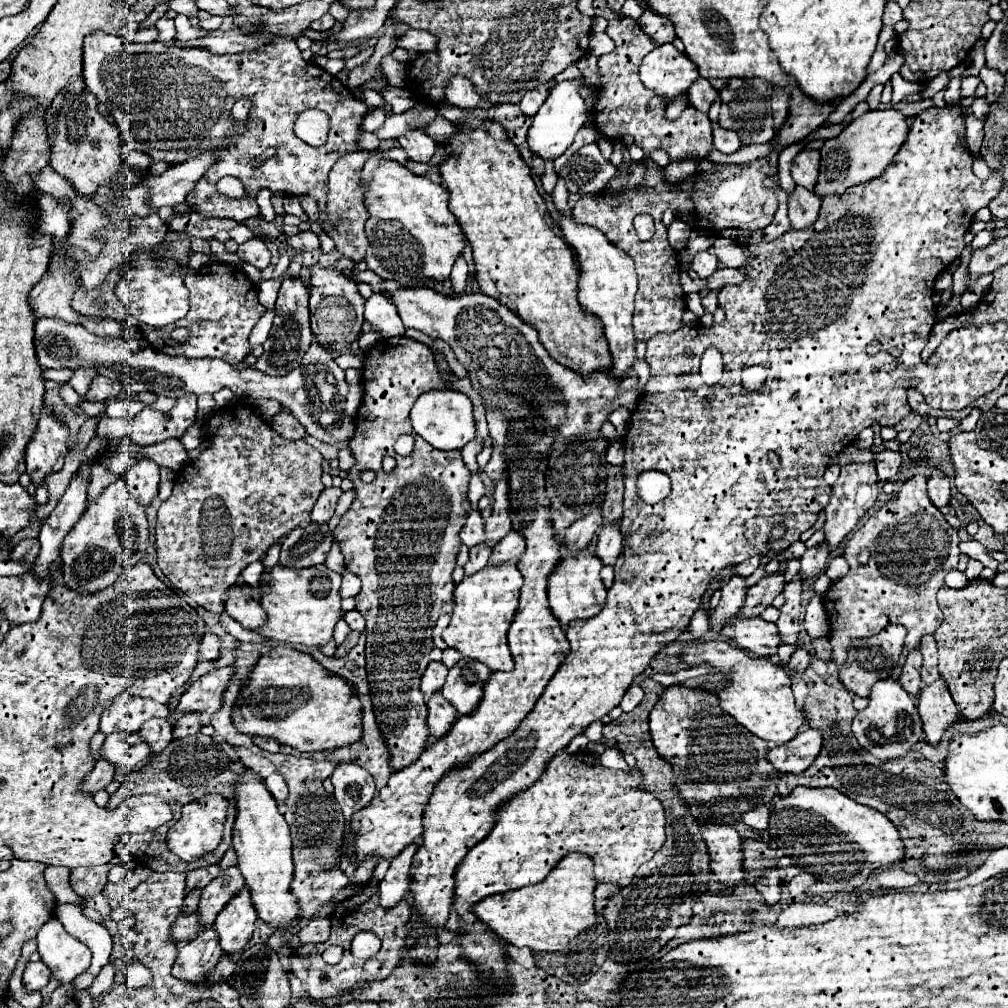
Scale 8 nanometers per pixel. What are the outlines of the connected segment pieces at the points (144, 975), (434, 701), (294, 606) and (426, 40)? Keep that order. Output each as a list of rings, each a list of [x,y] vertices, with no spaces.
[[[132,963],[132,965],[128,967],[128,981],[126,981],[126,983],[128,983],[132,989],[146,987],[146,985],[150,985],[150,981],[152,981],[152,973],[150,973],[150,969],[144,967],[142,963]]]
[[[434,693],[428,699],[428,727],[434,739],[444,737],[452,729],[452,723],[456,721],[456,717],[458,717],[456,709],[452,709],[448,701],[444,701],[442,693]]]
[[[276,565],[270,573],[264,573],[270,583],[270,593],[262,595],[262,609],[268,613],[264,629],[258,633],[266,639],[298,643],[306,647],[324,647],[334,633],[336,623],[342,619],[342,597],[338,595],[342,575],[330,571],[326,565],[308,569],[286,569]]]
[[[410,29],[406,35],[400,37],[398,41],[398,47],[404,47],[404,49],[412,49],[412,51],[428,51],[428,53],[434,53],[436,47],[438,47],[438,39],[428,33],[428,31],[418,31],[418,29]]]

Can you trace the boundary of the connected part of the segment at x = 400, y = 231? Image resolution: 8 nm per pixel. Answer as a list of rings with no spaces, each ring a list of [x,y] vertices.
[[[378,151],[364,165],[362,183],[368,185],[366,207],[370,213],[366,221],[366,237],[370,241],[366,251],[368,269],[404,287],[426,279],[448,281],[452,265],[466,245],[464,231],[448,209],[448,191],[428,177],[418,177],[404,165],[380,157]]]

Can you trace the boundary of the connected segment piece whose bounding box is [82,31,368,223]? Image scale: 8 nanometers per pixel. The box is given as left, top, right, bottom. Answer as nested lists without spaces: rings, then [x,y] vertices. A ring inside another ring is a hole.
[[[96,31],[84,37],[82,75],[86,89],[92,91],[114,115],[124,143],[128,143],[136,151],[150,155],[154,163],[166,161],[170,165],[188,161],[196,157],[196,153],[204,153],[220,147],[224,149],[224,153],[216,157],[216,165],[208,167],[204,177],[200,177],[196,187],[186,197],[190,209],[204,217],[226,217],[238,223],[250,217],[258,217],[260,207],[256,203],[256,195],[260,189],[268,189],[272,193],[278,191],[290,197],[310,195],[314,199],[324,199],[328,193],[328,173],[332,165],[344,153],[356,149],[356,137],[362,133],[362,121],[368,115],[366,103],[354,97],[354,93],[338,77],[330,75],[326,69],[316,67],[314,63],[308,63],[300,57],[300,49],[292,37],[276,37],[276,41],[272,41],[262,49],[242,51],[234,55],[214,55],[214,53],[206,53],[206,49],[180,49],[176,45],[172,47],[162,43],[148,43],[148,45],[132,43],[126,51],[114,57],[110,57],[108,49],[110,49],[108,33]],[[242,97],[248,97],[252,101],[248,123],[236,123],[230,113],[232,105]],[[306,109],[320,109],[330,117],[330,141],[326,141],[326,145],[322,147],[310,147],[294,135],[292,129],[294,119],[298,117],[300,111]],[[268,147],[276,147],[276,153],[270,159],[266,159],[260,169],[254,169],[248,161],[258,157]],[[226,175],[238,177],[244,183],[246,189],[244,197],[230,199],[216,191],[216,181]]]

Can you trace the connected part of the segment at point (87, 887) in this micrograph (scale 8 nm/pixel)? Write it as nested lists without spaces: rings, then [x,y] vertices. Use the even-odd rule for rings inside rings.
[[[114,857],[110,863],[104,865],[92,865],[92,867],[76,867],[72,869],[72,889],[78,897],[94,897],[102,893],[104,885],[108,883],[108,871],[114,865],[122,865],[118,857]]]

